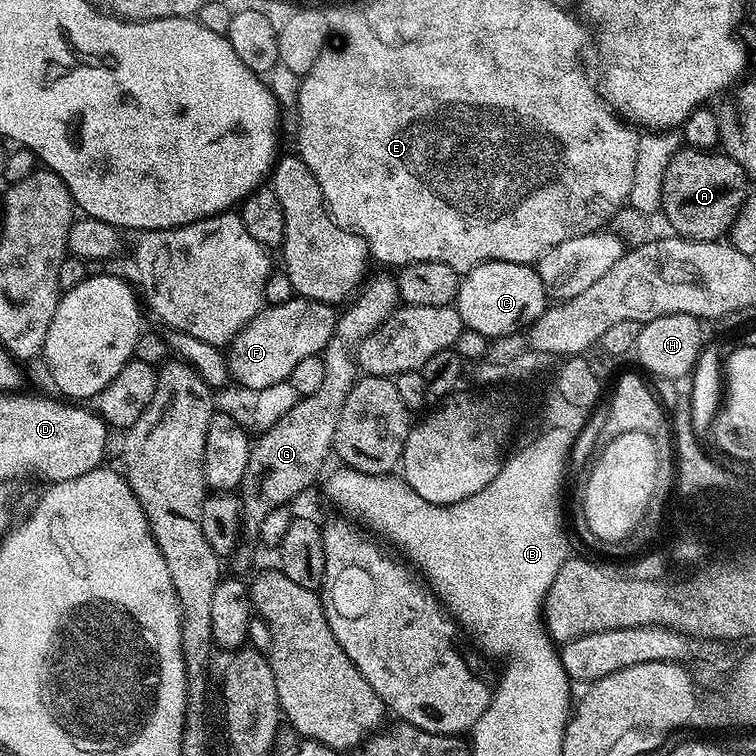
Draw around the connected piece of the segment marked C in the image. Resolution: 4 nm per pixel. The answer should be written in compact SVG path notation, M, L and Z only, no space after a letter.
M488 260L463 273L454 306L466 328L495 338L527 329L544 312L548 303L542 278L538 278L533 265Z

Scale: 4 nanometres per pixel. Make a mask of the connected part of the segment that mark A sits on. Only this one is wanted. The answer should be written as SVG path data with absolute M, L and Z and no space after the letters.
M682 146L666 166L662 186L661 213L670 230L681 238L719 241L732 229L734 218L748 195L748 177L723 152Z

